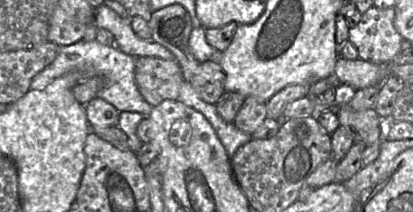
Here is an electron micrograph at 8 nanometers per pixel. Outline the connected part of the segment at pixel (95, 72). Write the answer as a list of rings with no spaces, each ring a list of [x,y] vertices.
[[[80,40],[74,44],[60,46],[54,61],[37,73],[32,81],[38,78],[46,70],[50,69],[57,61],[60,63],[62,60],[67,59],[75,59],[75,66],[73,66],[75,72],[68,74],[79,74],[81,76],[81,81],[85,81],[91,77],[98,77],[104,81],[104,87],[98,92],[97,97],[111,103],[120,111],[119,127],[128,136],[131,150],[137,153],[144,144],[137,135],[138,125],[145,116],[150,115],[153,106],[143,98],[136,85],[136,58],[121,52],[116,46],[105,46],[100,44],[97,40],[88,42]]]

